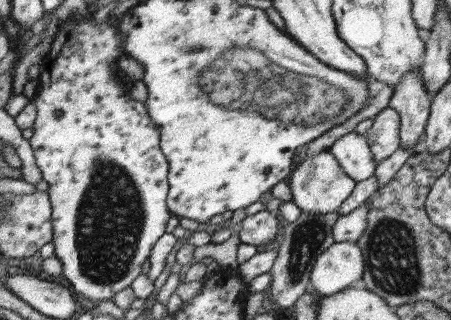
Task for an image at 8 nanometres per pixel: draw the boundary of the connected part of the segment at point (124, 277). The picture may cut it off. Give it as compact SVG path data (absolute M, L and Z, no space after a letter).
M93 16L81 18L81 20L69 20L64 22L57 30L57 37L54 38L51 52L41 64L39 78L39 89L36 96L31 100L36 106L37 118L33 124L33 136L29 139L34 152L35 162L42 172L43 180L47 182L48 195L52 206L52 227L54 255L61 261L62 274L69 280L73 290L83 294L85 298L98 303L104 300L113 300L117 292L131 286L131 282L141 274L141 266L148 260L153 245L165 234L167 221L172 215L168 209L166 198L168 197L168 162L166 156L160 149L160 134L157 125L149 119L147 107L144 102L135 101L131 98L130 90L132 83L117 69L117 75L121 76L124 85L117 83L117 79L111 72L110 65L118 64L123 51L122 34L119 33L119 20L112 16L106 22L97 25Z

